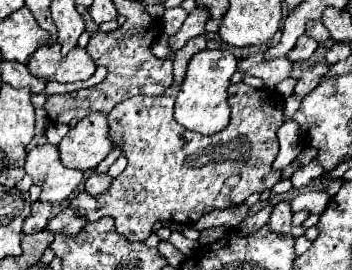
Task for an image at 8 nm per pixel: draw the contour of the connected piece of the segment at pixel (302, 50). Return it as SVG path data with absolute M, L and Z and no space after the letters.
M303 33L303 35L297 39L297 45L293 47L293 51L287 53L287 59L291 59L291 61L305 61L305 59L309 59L309 57L313 55L315 49L317 49L317 41Z

